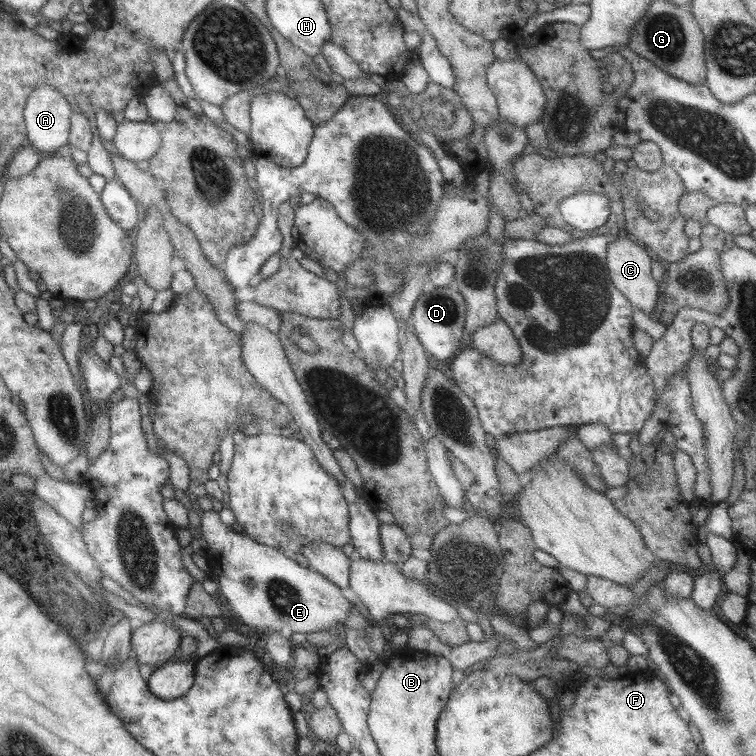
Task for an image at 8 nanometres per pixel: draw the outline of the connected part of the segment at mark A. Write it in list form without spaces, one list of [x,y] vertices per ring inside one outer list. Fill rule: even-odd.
[[[37,86],[27,96],[22,112],[25,123],[26,143],[43,156],[57,153],[68,142],[70,133],[71,105],[55,88]]]

